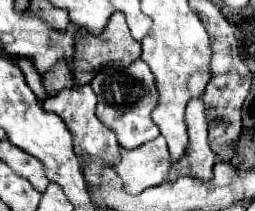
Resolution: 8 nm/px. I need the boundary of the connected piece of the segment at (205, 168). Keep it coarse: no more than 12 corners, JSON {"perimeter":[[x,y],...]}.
{"perimeter":[[188,103],[186,157],[166,181],[212,177],[216,155],[208,145],[204,105]]}

